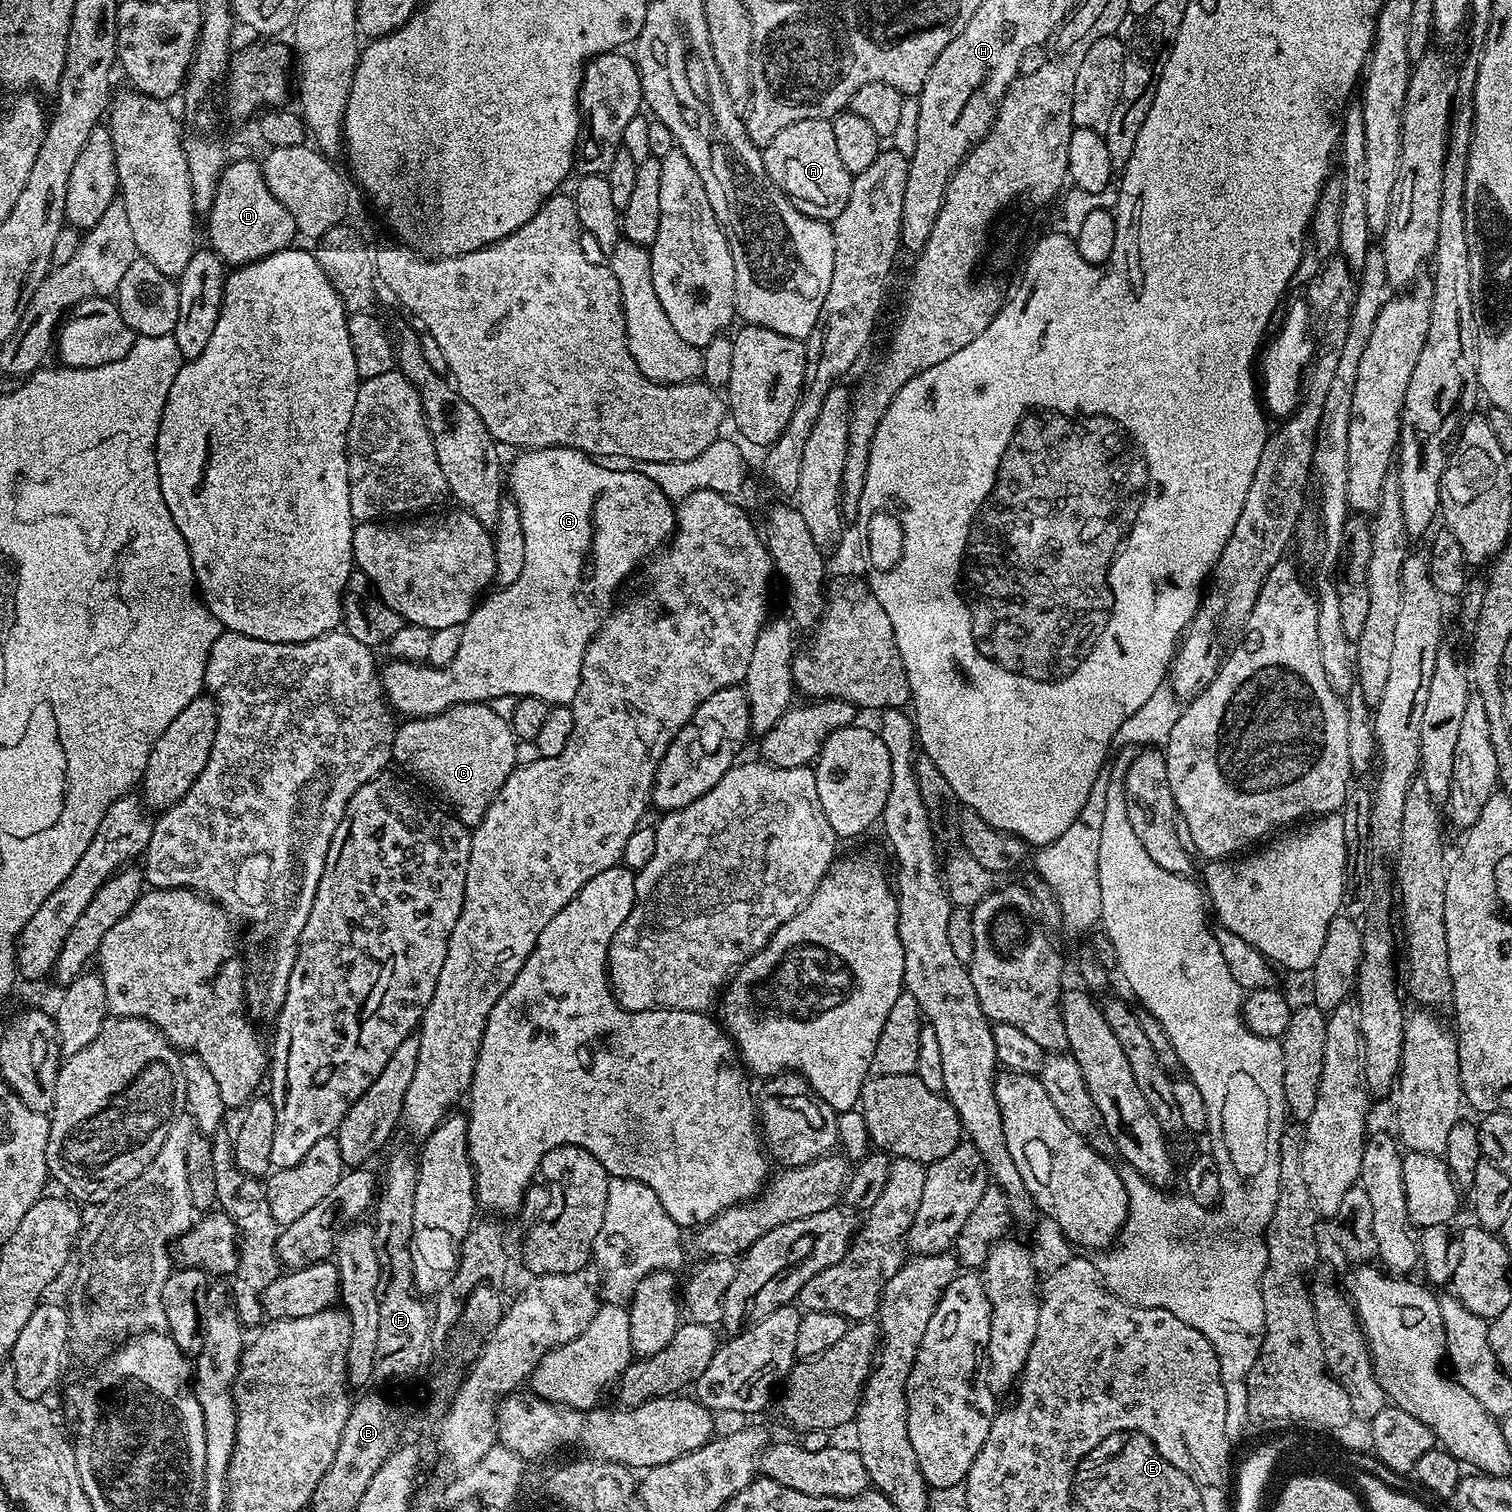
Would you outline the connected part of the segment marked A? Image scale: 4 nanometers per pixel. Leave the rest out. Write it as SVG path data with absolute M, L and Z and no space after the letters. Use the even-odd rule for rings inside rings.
M799 120L786 130L778 130L770 142L763 145L764 169L769 178L785 192L802 214L806 214L815 220L836 220L842 210L846 210L846 202L850 202L850 190L852 189L853 173L846 170L842 158L838 155L838 145L834 142L834 130L831 120Z

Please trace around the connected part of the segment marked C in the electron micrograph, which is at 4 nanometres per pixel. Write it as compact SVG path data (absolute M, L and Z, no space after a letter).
M488 702L478 704L454 704L445 712L433 716L408 718L397 727L396 737L392 743L392 759L398 765L409 768L413 777L421 776L434 791L435 795L456 815L468 829L477 828L490 806L490 802L502 790L506 778L518 766L516 747L518 741L512 733L512 725L495 712Z

